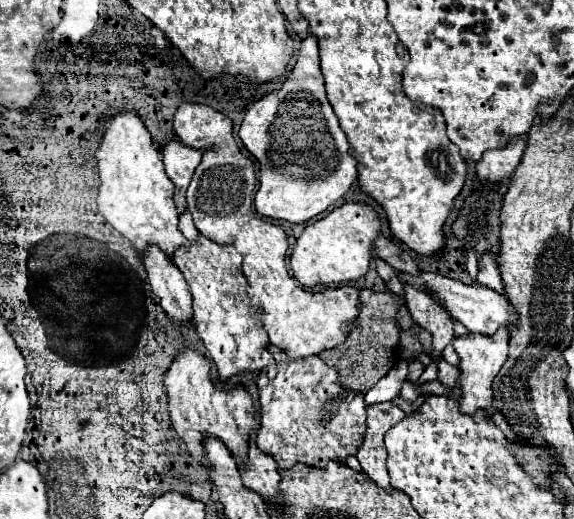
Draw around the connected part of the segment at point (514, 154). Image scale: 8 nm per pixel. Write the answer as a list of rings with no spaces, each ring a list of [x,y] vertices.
[[[525,137],[513,139],[509,147],[501,151],[485,151],[481,161],[477,163],[477,175],[481,181],[505,181],[511,177],[515,167],[519,165],[519,159],[525,151]]]

